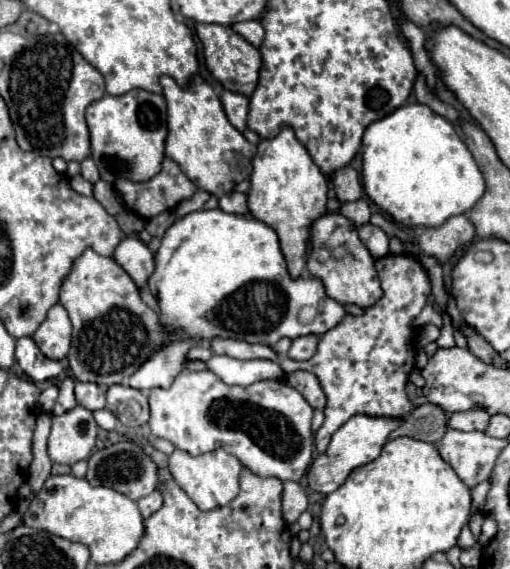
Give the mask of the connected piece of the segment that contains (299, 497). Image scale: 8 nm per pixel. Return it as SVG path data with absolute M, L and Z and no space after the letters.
M286 481L284 483L284 497L282 497L282 513L288 525L292 525L300 513L304 513L308 509L308 497L304 493L304 489L298 483Z

